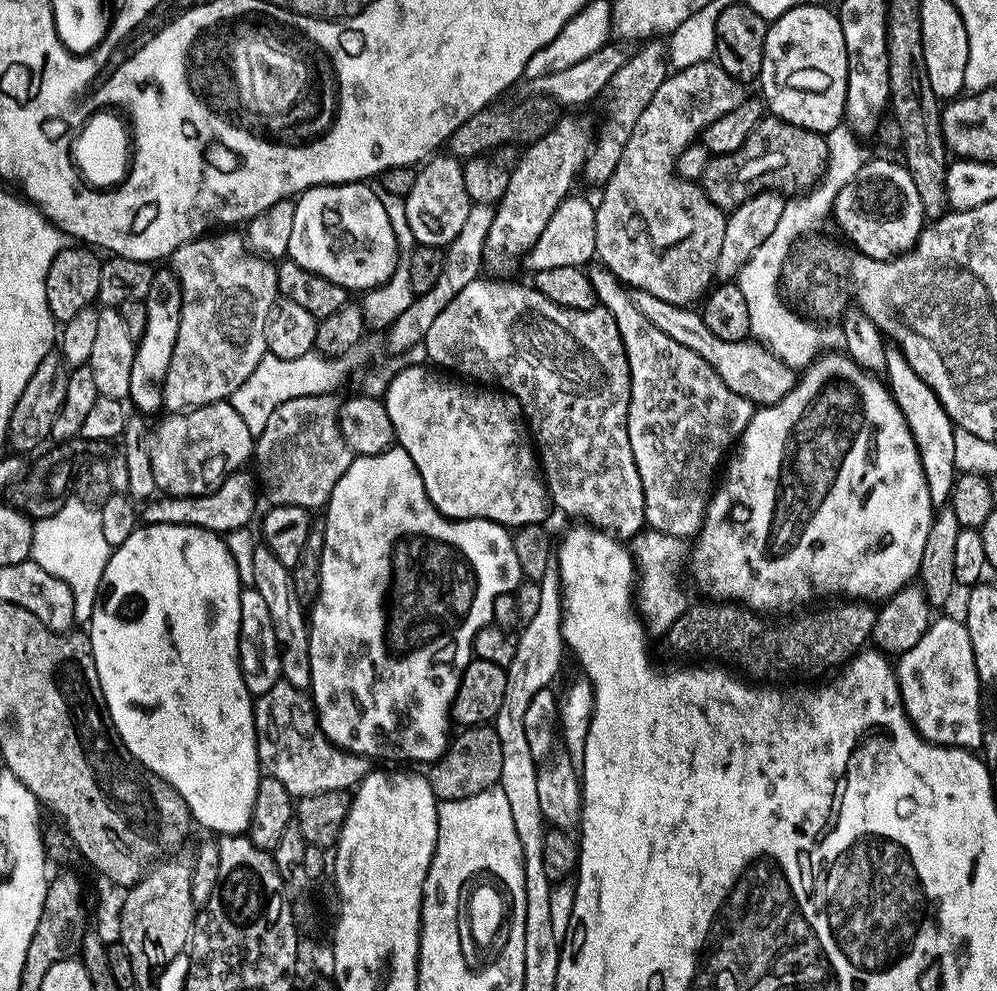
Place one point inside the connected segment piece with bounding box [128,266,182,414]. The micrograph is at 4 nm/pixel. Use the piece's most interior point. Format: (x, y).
(162, 307)

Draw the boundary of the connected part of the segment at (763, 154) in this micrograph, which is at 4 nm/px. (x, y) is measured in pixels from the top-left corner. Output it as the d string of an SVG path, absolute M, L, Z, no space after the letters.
M765 115L750 130L750 138L730 154L712 156L702 177L704 192L714 206L731 210L769 190L795 198L820 181L828 165L828 142L821 133Z

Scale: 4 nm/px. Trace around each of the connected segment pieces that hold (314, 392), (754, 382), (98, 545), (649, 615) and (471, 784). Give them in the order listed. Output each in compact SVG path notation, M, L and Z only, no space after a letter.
M315 350L302 354L302 358L278 358L277 355L265 353L250 378L232 392L230 402L238 414L242 414L247 429L257 436L264 430L272 411L282 402L290 402L290 398L317 396L323 392L335 393L335 388L347 378L352 368L350 361L348 356L330 360L327 356L319 356Z
M633 291L631 293L634 306L654 324L658 330L680 342L682 346L689 347L696 354L700 354L721 376L722 381L734 392L748 399L755 406L777 404L788 391L796 384L797 373L787 368L774 353L769 352L763 344L753 342L751 339L738 342L726 342L710 334L703 315L699 311L691 312L688 306L662 302L662 298L654 298L654 294Z
M69 498L50 518L42 518L32 525L31 560L42 570L54 574L54 578L62 578L72 588L74 594L73 617L77 621L91 621L94 602L98 594L98 586L102 582L102 574L106 570L106 562L112 554L112 548L102 535L102 518L99 507L84 504L81 500Z
M645 527L630 540L630 551L638 579L634 584L634 608L638 613L649 637L663 637L678 618L688 609L690 597L684 588L676 584L680 580L680 567L685 567L690 552L678 537L667 536L658 530Z
M488 724L465 727L451 737L449 746L427 769L430 790L434 790L437 801L470 798L487 788L495 788L502 774L502 749L498 734Z

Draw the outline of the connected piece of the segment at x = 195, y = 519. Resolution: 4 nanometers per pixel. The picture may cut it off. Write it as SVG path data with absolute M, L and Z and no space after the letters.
M244 470L229 473L219 487L206 495L162 496L153 499L141 509L141 521L144 524L196 525L217 534L227 534L232 530L247 527L256 508L258 488L255 477L246 473Z

